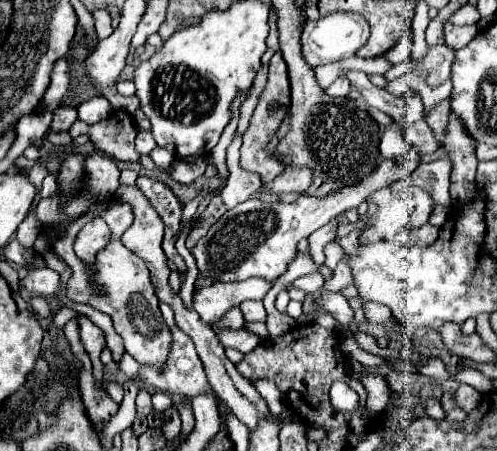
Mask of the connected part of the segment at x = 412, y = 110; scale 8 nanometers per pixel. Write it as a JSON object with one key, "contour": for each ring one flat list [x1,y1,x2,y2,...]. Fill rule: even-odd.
{"contour":[[414,96,406,100,407,116,405,121,407,124,415,123,424,117,424,107,420,96]]}

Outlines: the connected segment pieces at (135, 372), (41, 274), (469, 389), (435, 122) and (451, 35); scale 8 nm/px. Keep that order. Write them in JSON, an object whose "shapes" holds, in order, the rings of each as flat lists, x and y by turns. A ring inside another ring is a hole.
{"shapes":[[[125,354,125,356,123,356,123,360,121,360,119,368,125,372,125,376,127,376,127,378,135,378,135,380,139,378,141,364,137,364,137,362,135,362,135,358,131,358,129,354]],[[37,268,23,278,23,286,31,294,51,298,61,288,61,276,51,268]],[[461,384,461,386,457,388,457,398,459,398,457,404,459,404,465,412,471,412,471,410,477,408,481,394,479,394,473,386,469,386,469,384]],[[449,100,439,102,437,106,433,106,433,110,429,114,425,114,425,122,433,130,433,134,437,134,437,142,443,142,443,138,445,138,445,126,449,124,449,114,451,114]],[[451,22,445,24,445,42,447,46,453,46,455,50,467,46,475,36,479,34,477,26,453,26]]]}

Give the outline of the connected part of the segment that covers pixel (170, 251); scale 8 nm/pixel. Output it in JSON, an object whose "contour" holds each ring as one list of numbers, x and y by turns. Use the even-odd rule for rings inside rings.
{"contour":[[139,176,137,186,147,196,147,200,157,210,157,214,161,216,161,220,165,224,165,236,163,236,163,244,161,244,165,256,177,266,179,272,187,272,183,258,175,250,175,238,177,238,177,232,179,232,179,220,181,220,181,210,183,210,181,202,175,198,175,194,171,192,171,188,167,184,163,184,163,182,159,184,153,178]]}

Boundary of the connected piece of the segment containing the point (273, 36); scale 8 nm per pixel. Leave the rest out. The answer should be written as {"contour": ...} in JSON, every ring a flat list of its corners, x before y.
{"contour":[[274,7,270,8,270,14,268,19,268,25,269,25,269,34,266,39,267,47,273,50,279,50,279,34,278,34,278,28,276,25,277,21,277,12]]}

